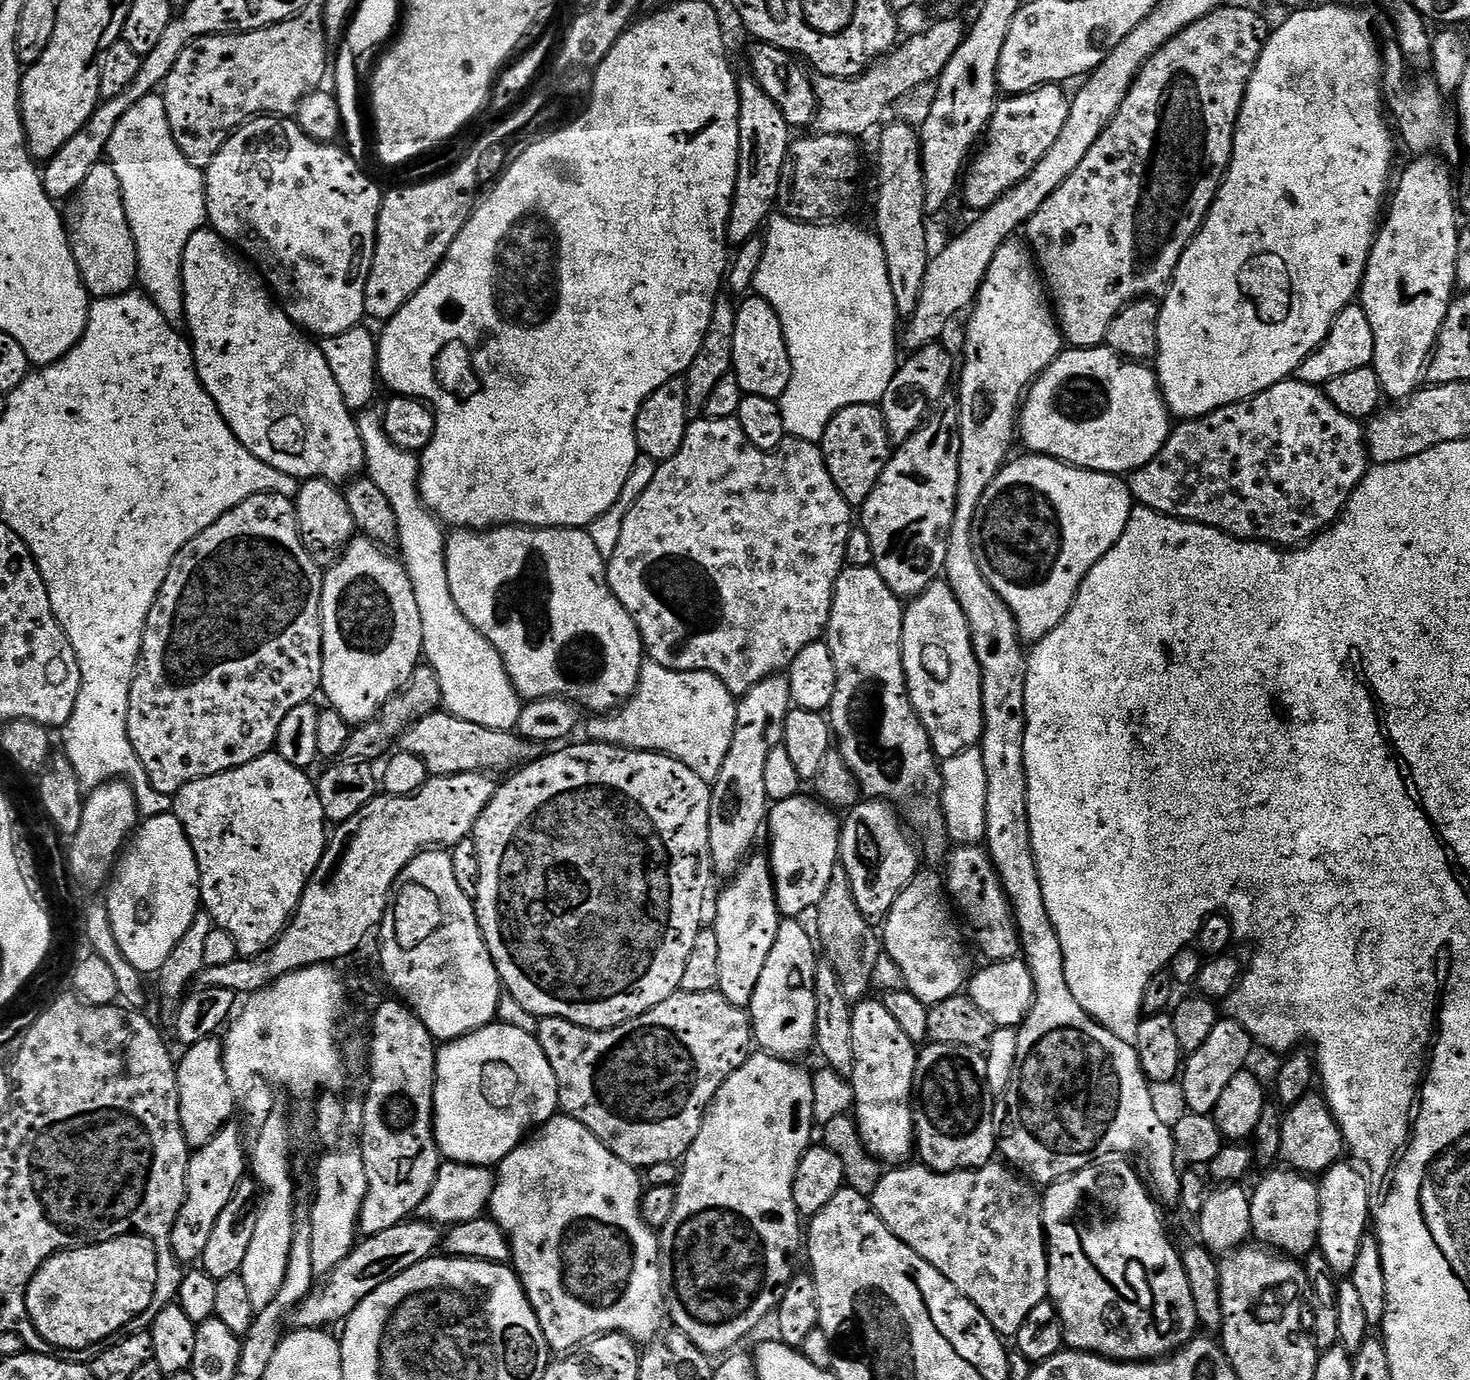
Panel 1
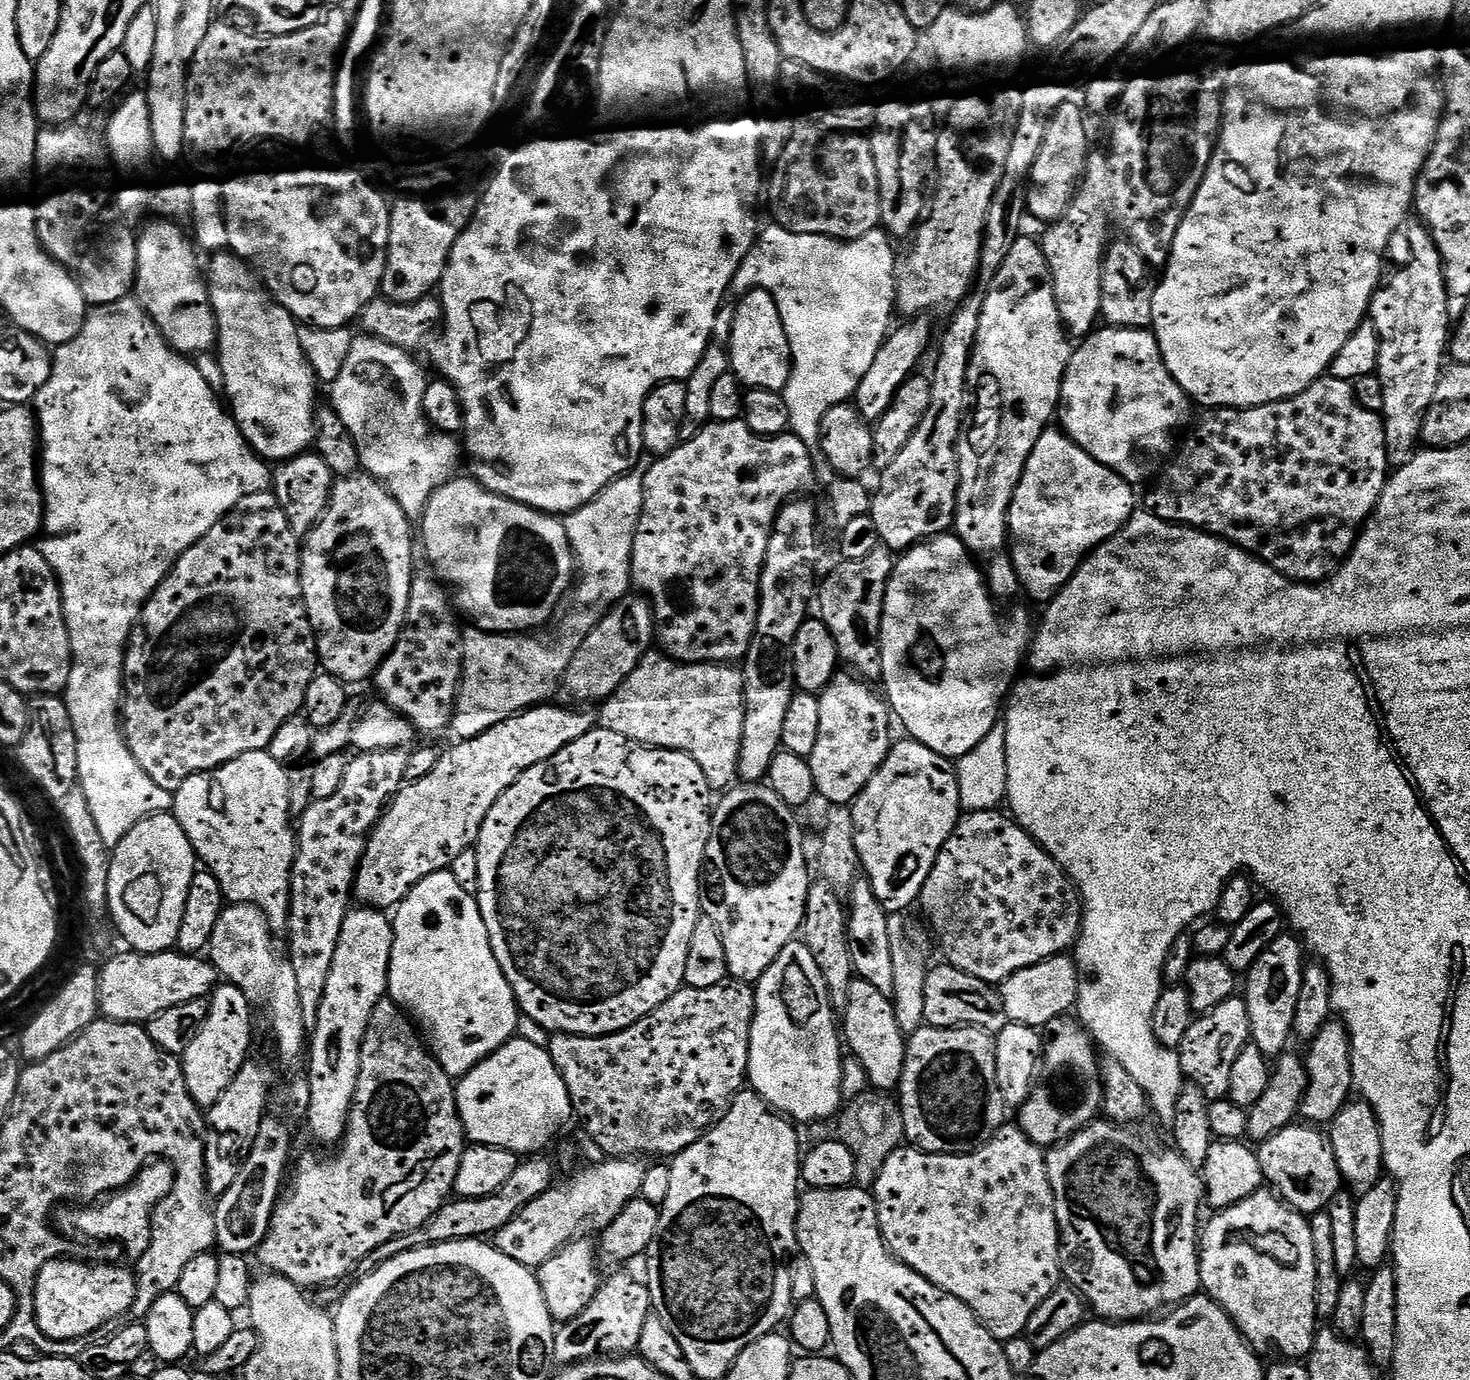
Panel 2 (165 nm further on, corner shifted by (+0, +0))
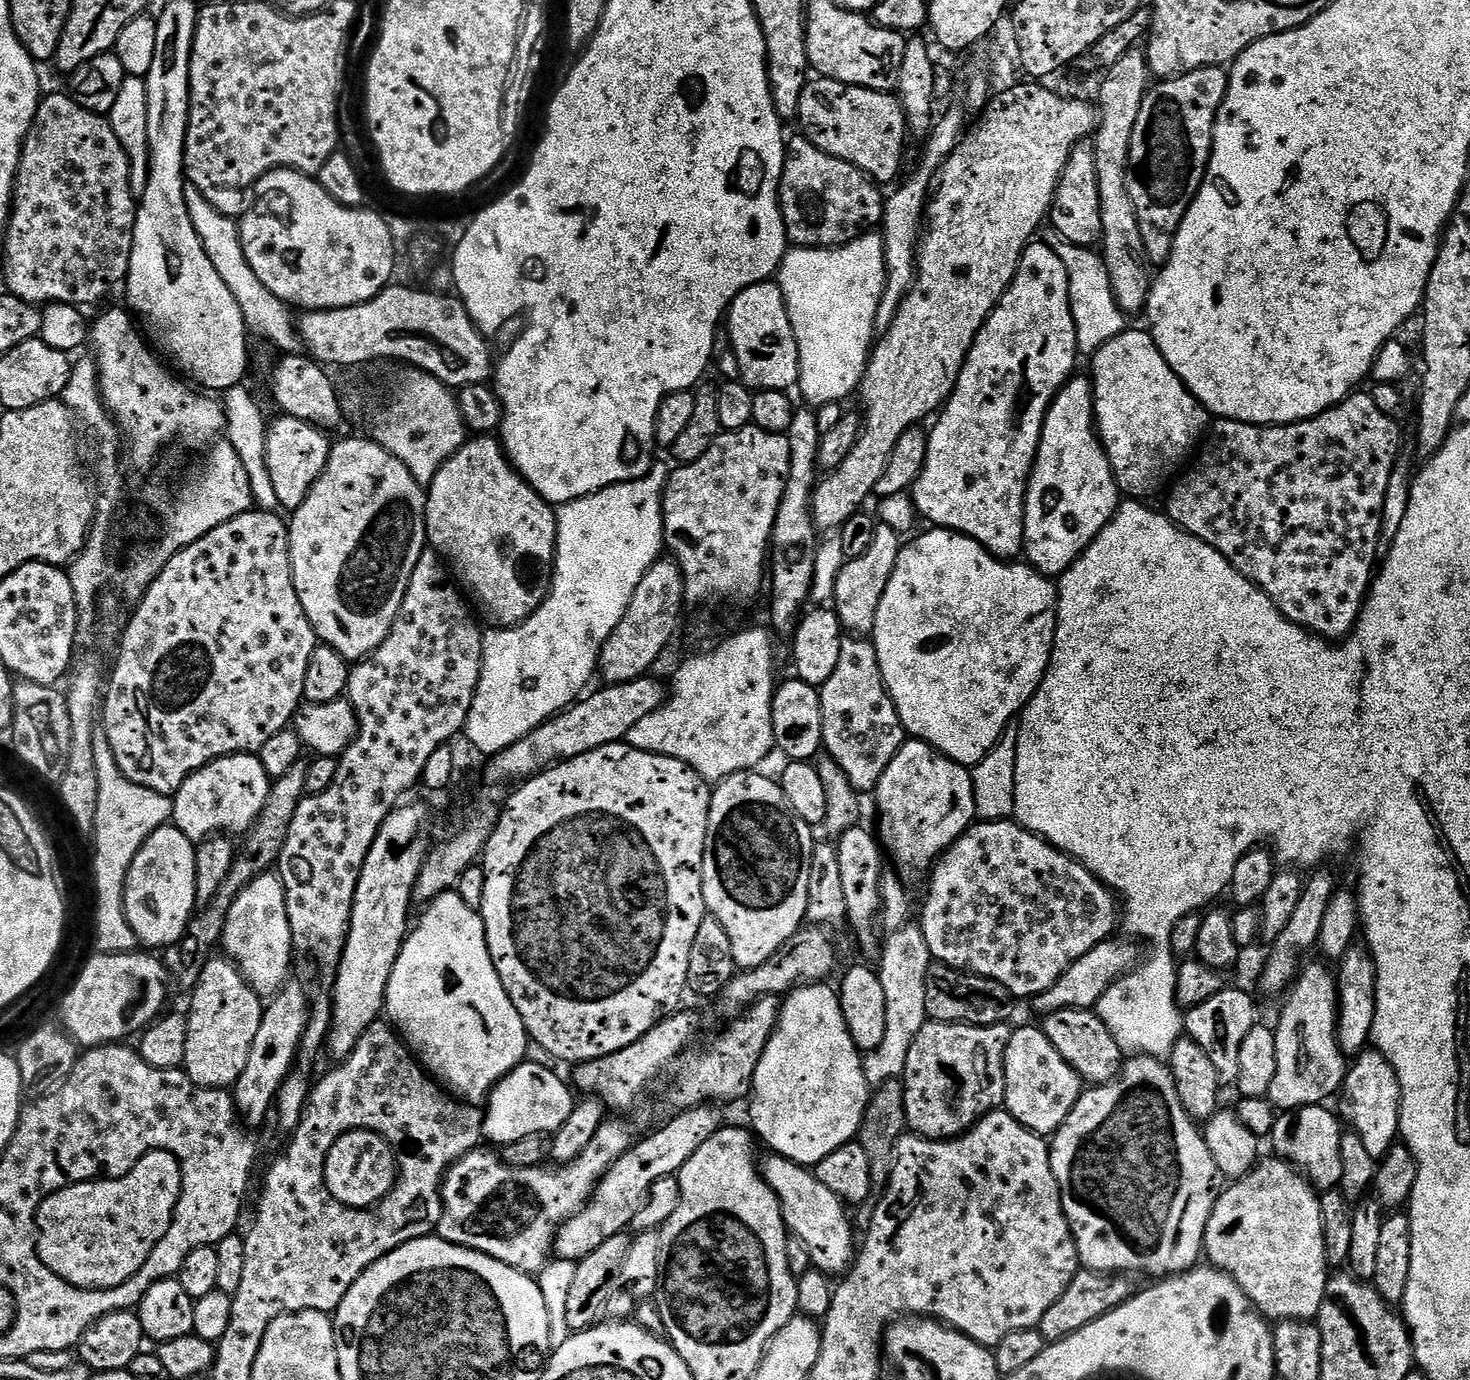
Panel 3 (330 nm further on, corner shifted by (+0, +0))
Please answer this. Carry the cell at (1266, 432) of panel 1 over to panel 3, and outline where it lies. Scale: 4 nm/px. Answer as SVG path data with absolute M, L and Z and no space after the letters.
M1364 390L1353 392L1341 404L1335 404L1330 410L1297 424L1247 424L1237 420L1217 419L1211 425L1206 439L1199 445L1198 455L1191 461L1190 467L1171 485L1167 493L1166 514L1179 528L1221 552L1251 584L1260 587L1276 603L1287 620L1302 626L1314 636L1322 636L1329 642L1339 642L1356 627L1356 619L1364 609L1364 597L1372 587L1372 577L1378 568L1375 550L1380 544L1382 502L1386 502L1390 474L1396 460L1402 455L1400 427L1397 421L1378 410L1372 395Z

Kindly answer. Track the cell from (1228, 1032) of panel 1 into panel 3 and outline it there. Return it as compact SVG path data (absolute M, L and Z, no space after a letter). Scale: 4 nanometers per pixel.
M1226 986L1210 1002L1202 1002L1202 1006L1187 1009L1184 1016L1184 1032L1186 1036L1197 1043L1210 1058L1215 1067L1221 1085L1235 1085L1238 1078L1238 1061L1242 1051L1242 1041L1246 1034L1258 1023L1256 1004L1248 992L1240 988Z

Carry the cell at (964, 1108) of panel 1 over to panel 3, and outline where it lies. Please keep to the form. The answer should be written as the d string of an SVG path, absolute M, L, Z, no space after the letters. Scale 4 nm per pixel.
M924 1024L910 1046L902 1075L907 1127L925 1140L954 1140L969 1132L988 1113L997 1111L1004 1102L1004 1055L1012 1033L1008 1024L991 1024L985 1028L976 1024Z

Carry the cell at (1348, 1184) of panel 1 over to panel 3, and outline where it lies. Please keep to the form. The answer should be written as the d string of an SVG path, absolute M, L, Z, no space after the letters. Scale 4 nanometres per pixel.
M1365 1050L1355 1057L1356 1064L1344 1074L1344 1086L1338 1093L1338 1116L1351 1131L1362 1138L1370 1158L1381 1161L1400 1136L1400 1088L1387 1060L1375 1050Z

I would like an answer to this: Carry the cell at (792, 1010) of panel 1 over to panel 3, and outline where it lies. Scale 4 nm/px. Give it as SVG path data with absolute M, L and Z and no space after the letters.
M824 982L801 984L783 997L776 1028L766 1042L766 1050L762 1050L758 1070L754 1070L750 1093L751 1131L759 1139L761 1136L775 1155L805 1166L820 1164L826 1154L834 1154L834 1150L853 1143L859 1137L870 1095L863 1073L862 1053L854 1038L850 1038L850 1030L842 1014L840 993L835 987L828 986Z

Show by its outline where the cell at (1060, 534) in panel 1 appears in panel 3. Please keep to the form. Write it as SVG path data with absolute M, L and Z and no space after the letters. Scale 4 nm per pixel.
M1073 375L1052 400L1044 419L1028 495L1024 497L1024 551L1027 563L1049 578L1059 578L1094 542L1094 538L1111 522L1122 496L1112 476L1108 453L1096 430L1096 403L1092 400L1092 382L1087 375Z

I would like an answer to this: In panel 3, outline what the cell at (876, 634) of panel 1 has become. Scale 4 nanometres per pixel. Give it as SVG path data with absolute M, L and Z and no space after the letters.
M877 523L866 554L862 554L862 558L844 560L841 563L836 585L832 588L831 603L845 633L867 637L874 630L874 622L878 618L878 602L882 602L882 594L886 594L886 582L890 582L890 574L894 574L894 562L898 562L901 547L901 533L890 530L890 526Z

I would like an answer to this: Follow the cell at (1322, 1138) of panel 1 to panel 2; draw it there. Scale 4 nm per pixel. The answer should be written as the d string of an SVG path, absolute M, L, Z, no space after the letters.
M1330 1022L1322 1026L1315 1039L1307 1047L1306 1067L1308 1069L1308 1085L1306 1094L1300 1103L1298 1113L1301 1121L1312 1126L1328 1126L1336 1119L1336 1115L1344 1109L1353 1095L1352 1083L1352 1042L1347 1032L1339 1023Z

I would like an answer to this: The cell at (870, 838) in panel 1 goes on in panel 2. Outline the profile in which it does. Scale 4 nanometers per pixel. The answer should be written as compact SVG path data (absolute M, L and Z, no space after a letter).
M904 738L901 744L900 741L893 743L892 749L888 752L886 762L882 762L878 774L874 774L874 778L870 780L866 786L866 790L856 799L856 803L852 808L852 817L854 818L854 846L858 850L860 868L863 875L868 879L870 886L874 890L874 898L878 898L878 902L888 913L907 913L907 908L911 904L913 907L919 901L922 886L926 886L926 878L930 878L930 870L934 866L934 862L938 858L942 846L950 838L950 834L956 829L956 825L962 819L962 807L960 805L959 784L956 781L956 773L945 763L941 756L934 754L934 750L916 743L911 738Z

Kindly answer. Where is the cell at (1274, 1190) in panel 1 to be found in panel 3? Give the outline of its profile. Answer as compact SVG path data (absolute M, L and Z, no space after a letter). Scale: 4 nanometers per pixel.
M1315 1104L1305 1108L1294 1108L1277 1115L1276 1125L1272 1127L1270 1143L1276 1147L1275 1155L1281 1160L1287 1160L1317 1193L1333 1191L1342 1178L1342 1146L1340 1145L1341 1121L1337 1113L1328 1109L1328 1106Z

